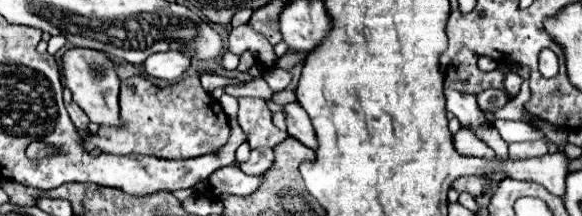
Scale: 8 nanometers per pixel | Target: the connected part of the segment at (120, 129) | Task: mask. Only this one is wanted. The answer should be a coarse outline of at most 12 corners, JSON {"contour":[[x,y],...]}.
{"contour":[[187,77],[123,79],[121,125],[85,141],[117,155],[191,159],[229,139],[227,115]]}

